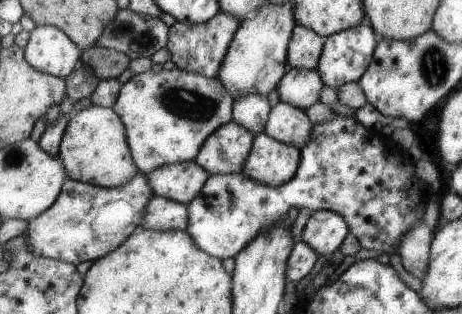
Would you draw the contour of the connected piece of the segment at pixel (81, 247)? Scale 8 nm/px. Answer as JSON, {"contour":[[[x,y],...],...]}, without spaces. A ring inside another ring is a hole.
{"contour":[[[139,170],[129,181],[115,187],[101,187],[100,185],[69,178],[65,182],[64,190],[58,202],[41,217],[29,221],[23,233],[28,236],[29,247],[34,254],[75,265],[85,261],[95,263],[105,257],[105,254],[116,250],[134,230],[139,228],[146,214],[146,207],[154,196],[155,194],[150,187],[148,178]]]}

